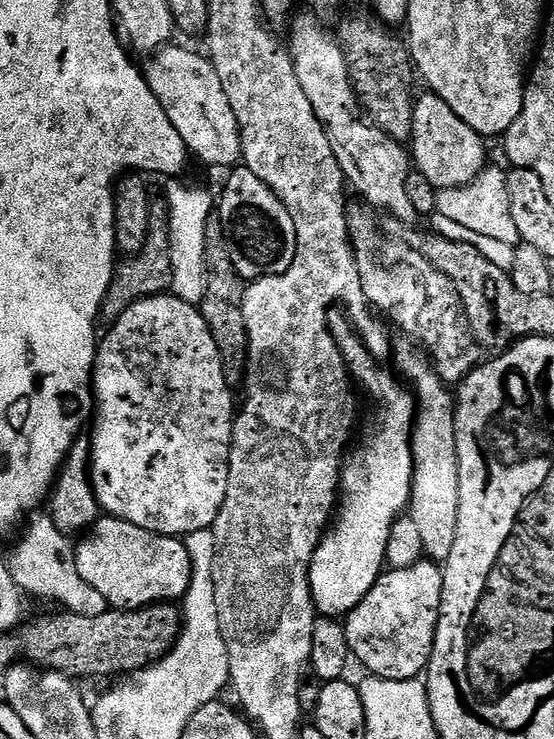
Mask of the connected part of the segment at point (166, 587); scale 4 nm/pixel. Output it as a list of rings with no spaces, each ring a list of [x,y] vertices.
[[[107,514],[101,515],[100,519],[87,529],[84,538],[84,541],[76,544],[78,574],[82,574],[82,578],[86,578],[86,582],[90,582],[90,586],[94,586],[94,590],[98,590],[98,594],[102,594],[102,598],[106,598],[106,602],[113,609],[131,610],[147,608],[149,604],[176,602],[188,592],[192,567],[183,539],[142,530],[142,526],[134,526],[134,522],[126,522]]]

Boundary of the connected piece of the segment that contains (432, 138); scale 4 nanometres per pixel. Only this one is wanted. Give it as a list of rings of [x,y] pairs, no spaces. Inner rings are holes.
[[[434,94],[417,95],[412,110],[412,139],[410,141],[410,156],[414,168],[424,175],[428,184],[433,184],[436,190],[445,188],[462,188],[474,182],[480,172],[486,167],[485,137],[477,134],[442,98]]]

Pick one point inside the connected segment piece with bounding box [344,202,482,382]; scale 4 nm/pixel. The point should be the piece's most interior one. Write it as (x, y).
(396, 278)

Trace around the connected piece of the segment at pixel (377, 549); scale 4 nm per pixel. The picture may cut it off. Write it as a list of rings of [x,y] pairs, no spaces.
[[[347,311],[329,312],[328,329],[336,340],[336,351],[343,367],[345,364],[349,368],[347,371],[351,379],[359,387],[360,384],[364,387],[365,394],[372,399],[372,404],[376,407],[364,428],[360,445],[357,448],[355,445],[347,453],[344,467],[340,469],[340,494],[334,519],[320,540],[310,566],[310,590],[317,613],[320,616],[344,618],[360,605],[369,590],[375,586],[377,578],[385,571],[386,542],[390,542],[390,530],[394,522],[405,515],[412,498],[412,426],[416,418],[416,398],[395,371],[387,372],[385,365],[372,357],[360,337],[357,325],[352,323]]]

